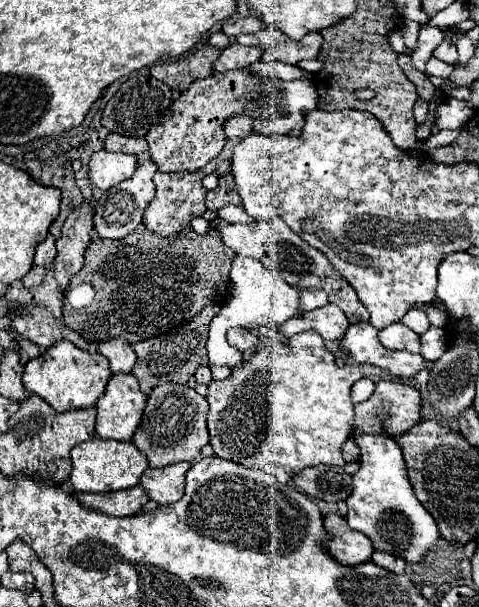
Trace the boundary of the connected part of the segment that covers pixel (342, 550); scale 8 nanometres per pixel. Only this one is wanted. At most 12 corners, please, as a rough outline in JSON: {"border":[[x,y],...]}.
{"border":[[324,516],[332,536],[324,546],[336,562],[356,566],[370,560],[372,542],[348,528],[342,516]]}

